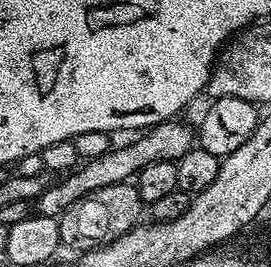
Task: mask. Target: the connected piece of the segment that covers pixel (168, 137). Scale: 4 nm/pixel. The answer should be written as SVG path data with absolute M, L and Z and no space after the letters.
M172 120L170 122L159 122L156 126L149 126L132 140L128 146L116 145L114 148L105 152L104 155L89 159L75 167L74 170L62 175L58 180L52 181L47 185L38 198L34 199L34 213L50 218L58 218L66 212L69 204L77 204L81 196L89 192L97 192L97 188L109 188L109 184L126 182L134 179L145 164L156 162L157 160L169 160L174 162L185 152L193 149L193 130L186 126L183 120Z

